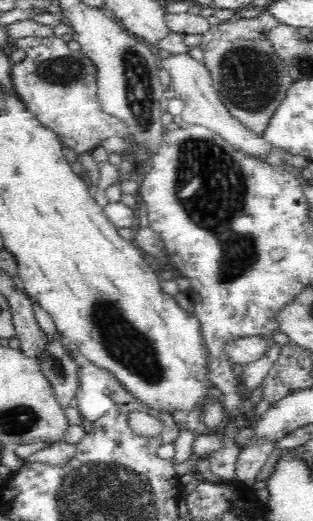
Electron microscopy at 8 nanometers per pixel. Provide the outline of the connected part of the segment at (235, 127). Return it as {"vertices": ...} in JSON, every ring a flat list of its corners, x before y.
{"vertices":[[189,54,165,55,159,66,169,72,171,90,175,91,177,99,181,99,185,103,185,108,178,119,181,123,185,123,186,126,192,124,203,125,221,135,229,144,235,146,241,152,256,159,265,160,272,151,275,151,273,143,263,140,262,136,243,126,223,105,213,85,209,69,201,62,193,59]]}

